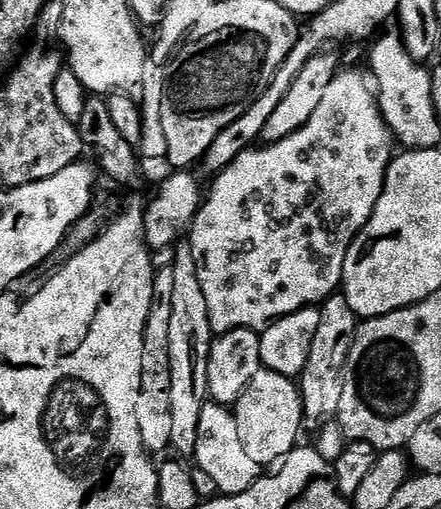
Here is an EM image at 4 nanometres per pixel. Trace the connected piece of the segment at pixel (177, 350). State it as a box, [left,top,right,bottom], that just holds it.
[169,243,215,457]

